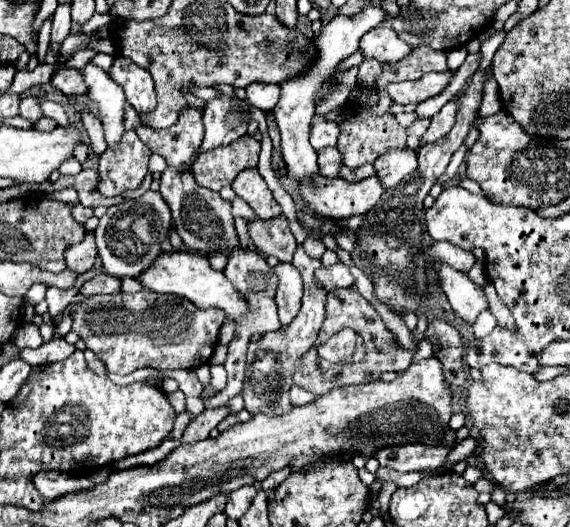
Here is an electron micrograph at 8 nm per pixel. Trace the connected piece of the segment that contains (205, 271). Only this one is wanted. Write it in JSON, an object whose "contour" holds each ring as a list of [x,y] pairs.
{"contour":[[[185,251],[161,253],[159,259],[155,261],[155,267],[151,267],[151,271],[145,271],[139,277],[139,281],[155,293],[171,293],[171,295],[187,297],[199,309],[217,307],[225,311],[225,319],[229,321],[235,321],[237,317],[249,311],[249,303],[239,295],[239,291],[229,283],[229,279],[221,271],[211,269],[207,257],[195,255],[195,253],[185,253]]]}

